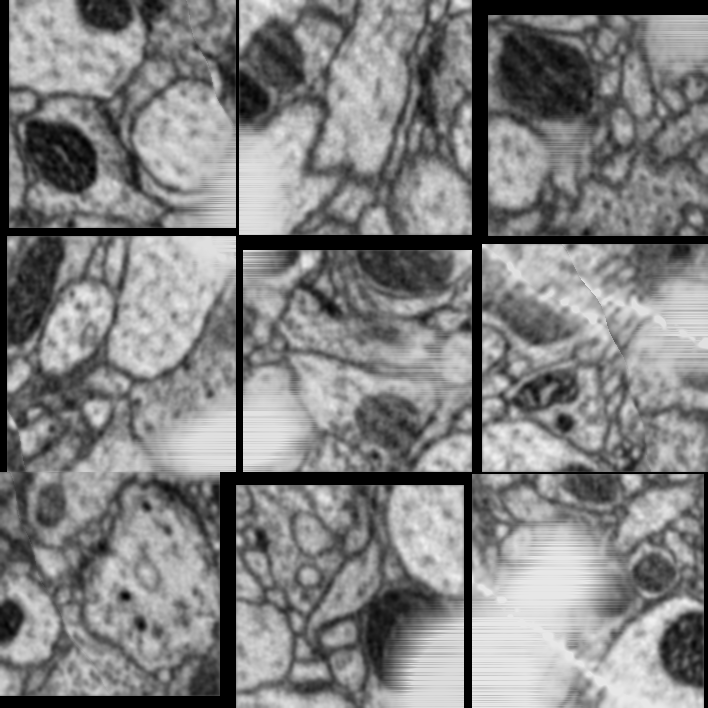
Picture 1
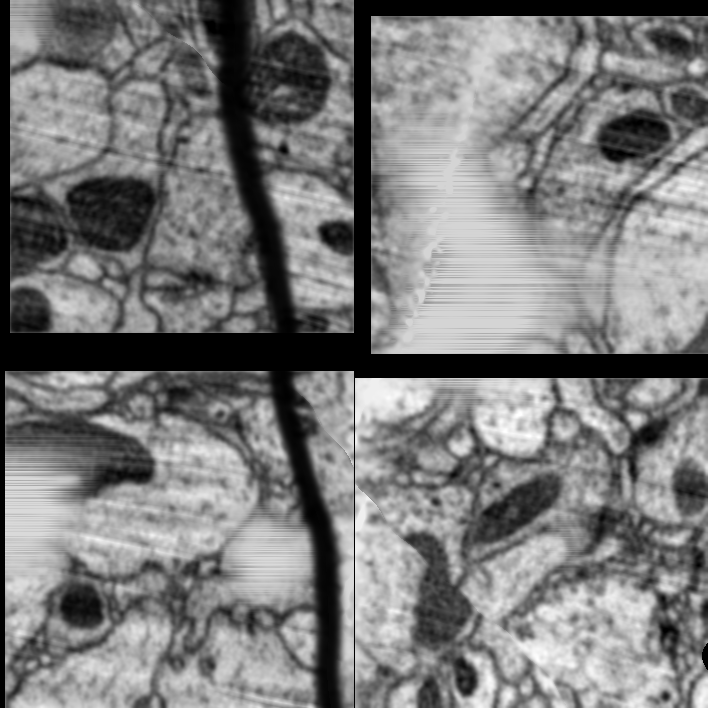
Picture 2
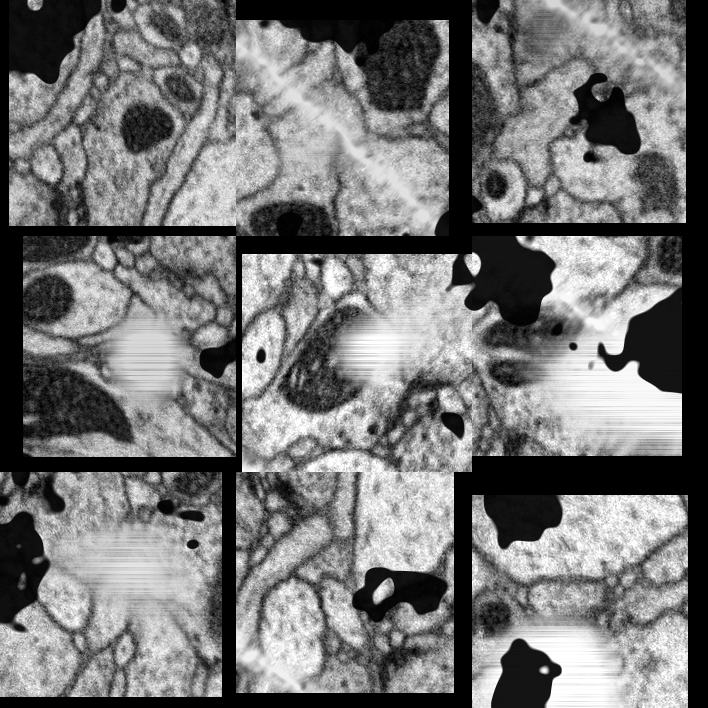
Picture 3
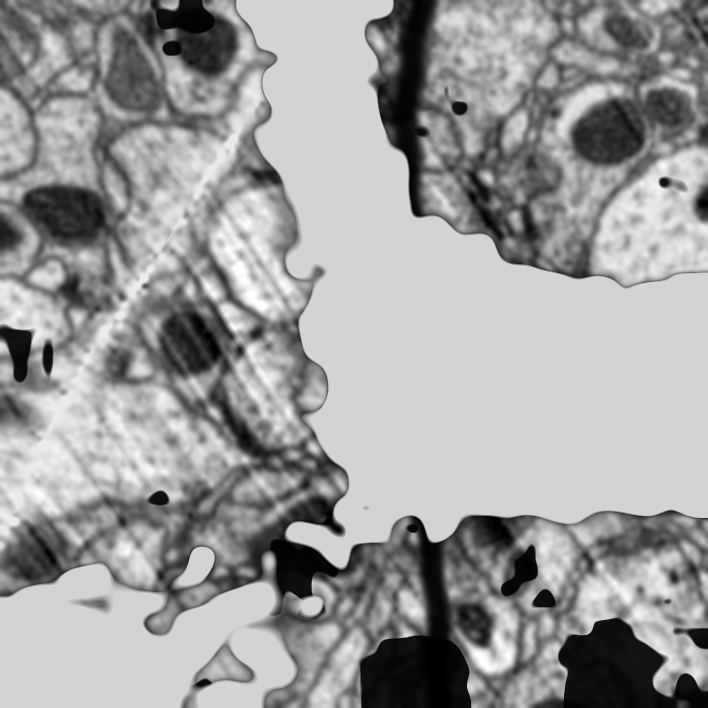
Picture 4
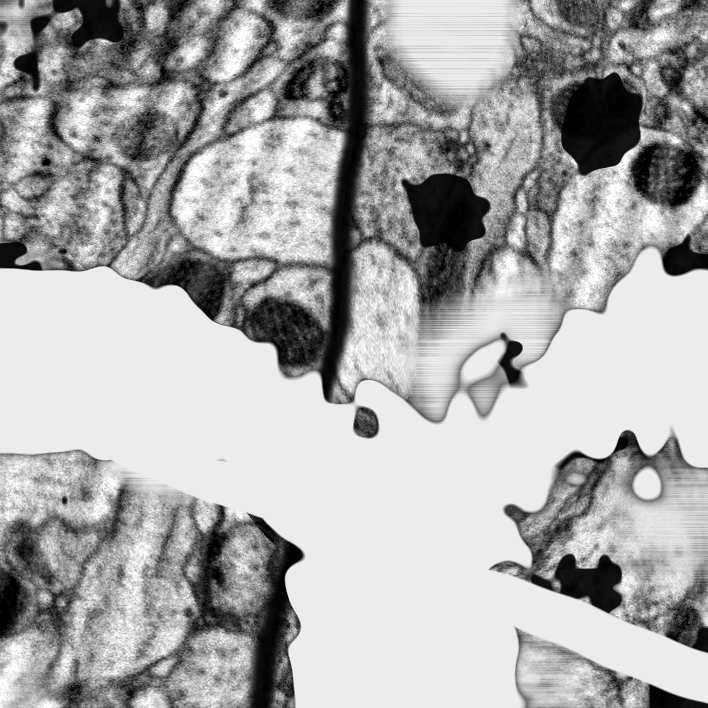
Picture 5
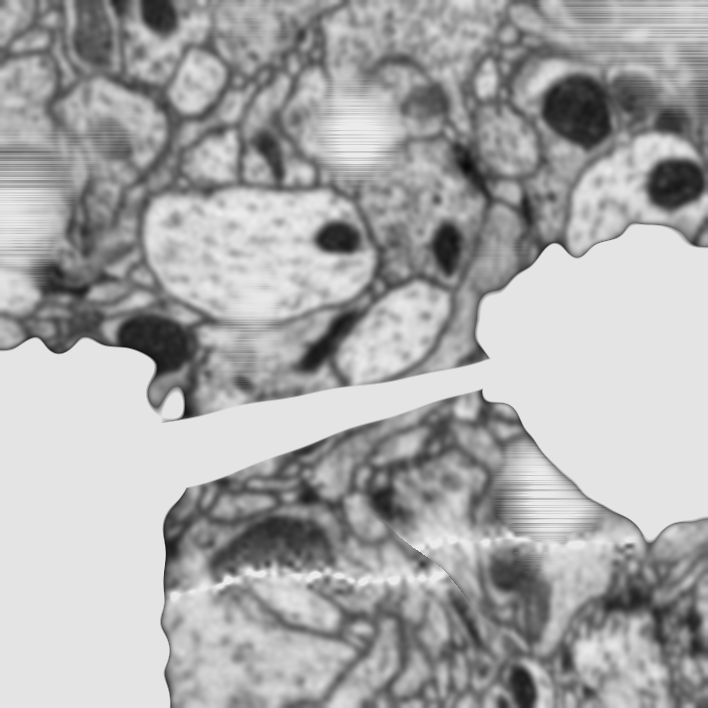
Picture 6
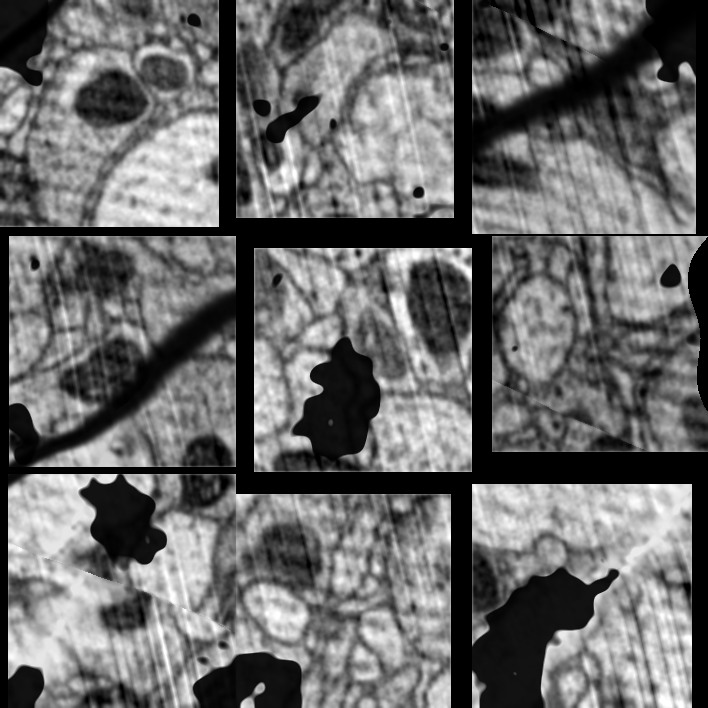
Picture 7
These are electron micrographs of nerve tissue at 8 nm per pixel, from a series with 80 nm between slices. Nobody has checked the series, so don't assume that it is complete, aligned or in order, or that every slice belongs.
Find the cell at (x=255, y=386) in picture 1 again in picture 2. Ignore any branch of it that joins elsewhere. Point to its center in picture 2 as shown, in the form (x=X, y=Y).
(x=114, y=198)

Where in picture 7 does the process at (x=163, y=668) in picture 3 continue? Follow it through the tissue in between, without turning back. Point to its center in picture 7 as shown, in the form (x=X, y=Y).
(x=380, y=629)

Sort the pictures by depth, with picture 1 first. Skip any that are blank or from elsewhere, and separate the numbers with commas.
1, 5, 6, 4, 7, 2, 3

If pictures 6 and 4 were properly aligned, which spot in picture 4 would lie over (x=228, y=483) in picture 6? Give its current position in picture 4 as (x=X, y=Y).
(x=261, y=449)

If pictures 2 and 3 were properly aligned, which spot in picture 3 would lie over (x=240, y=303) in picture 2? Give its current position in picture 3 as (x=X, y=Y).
(x=222, y=307)

